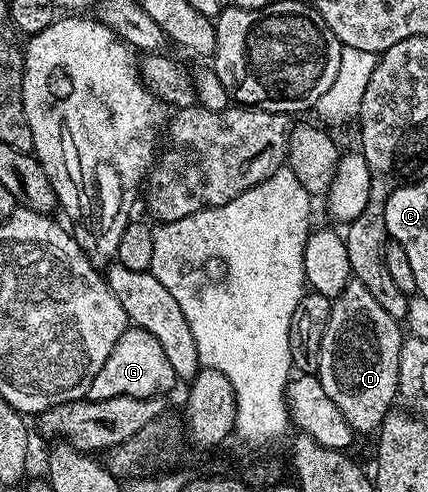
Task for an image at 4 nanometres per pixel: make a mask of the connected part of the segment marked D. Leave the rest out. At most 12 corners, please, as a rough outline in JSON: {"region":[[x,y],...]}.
{"region":[[356,279],[315,374],[358,434],[398,398],[403,329]]}

